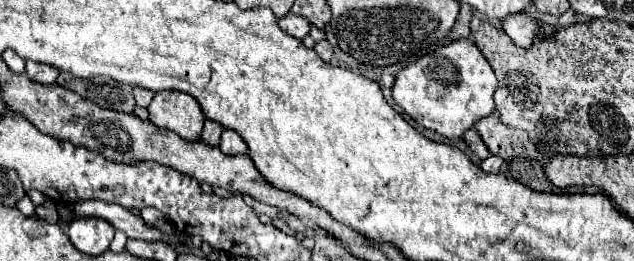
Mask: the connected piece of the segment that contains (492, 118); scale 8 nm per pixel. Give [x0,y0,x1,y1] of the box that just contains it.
[475,110,539,161]

